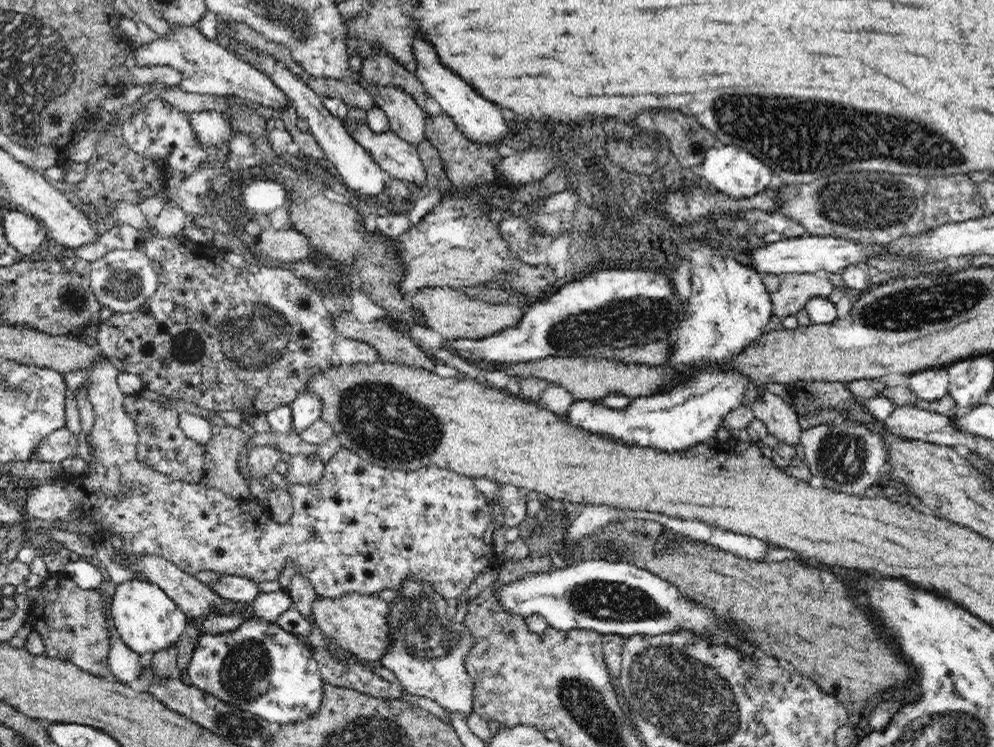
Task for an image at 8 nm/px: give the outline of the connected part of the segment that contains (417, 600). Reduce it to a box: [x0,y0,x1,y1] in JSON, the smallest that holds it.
[377,582,475,720]

